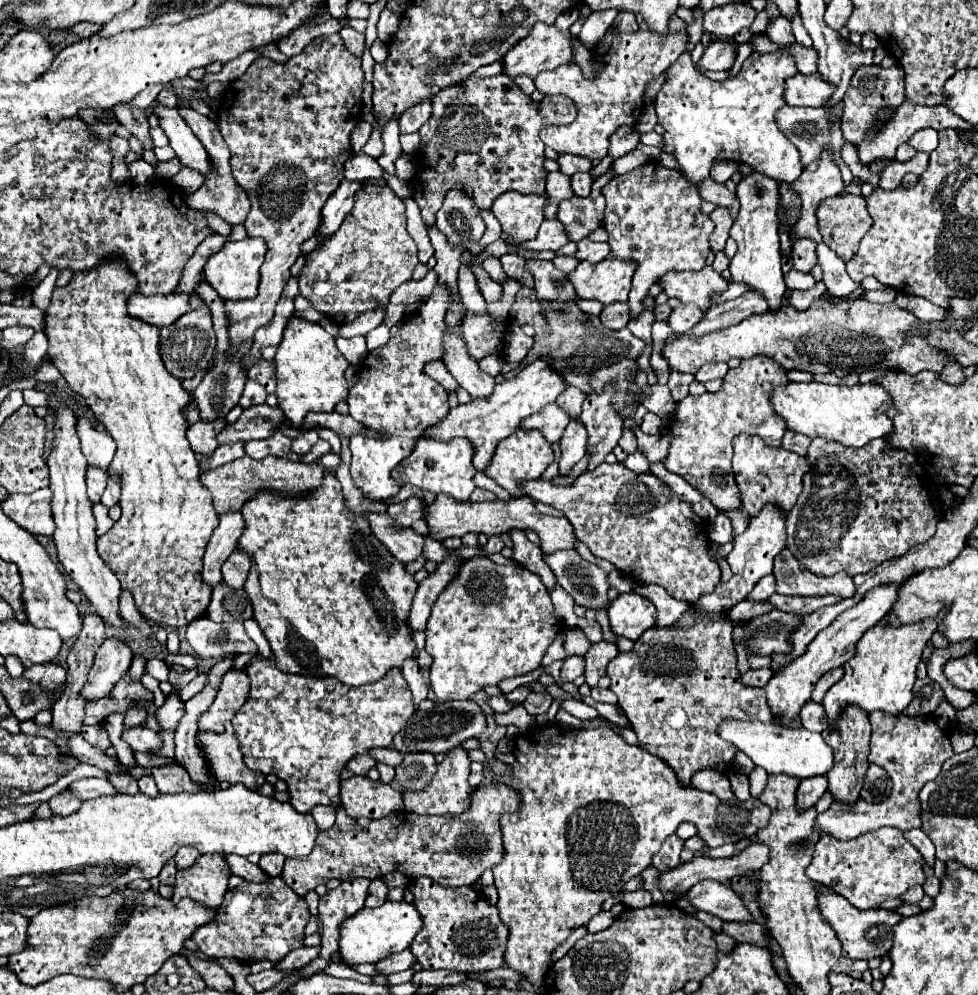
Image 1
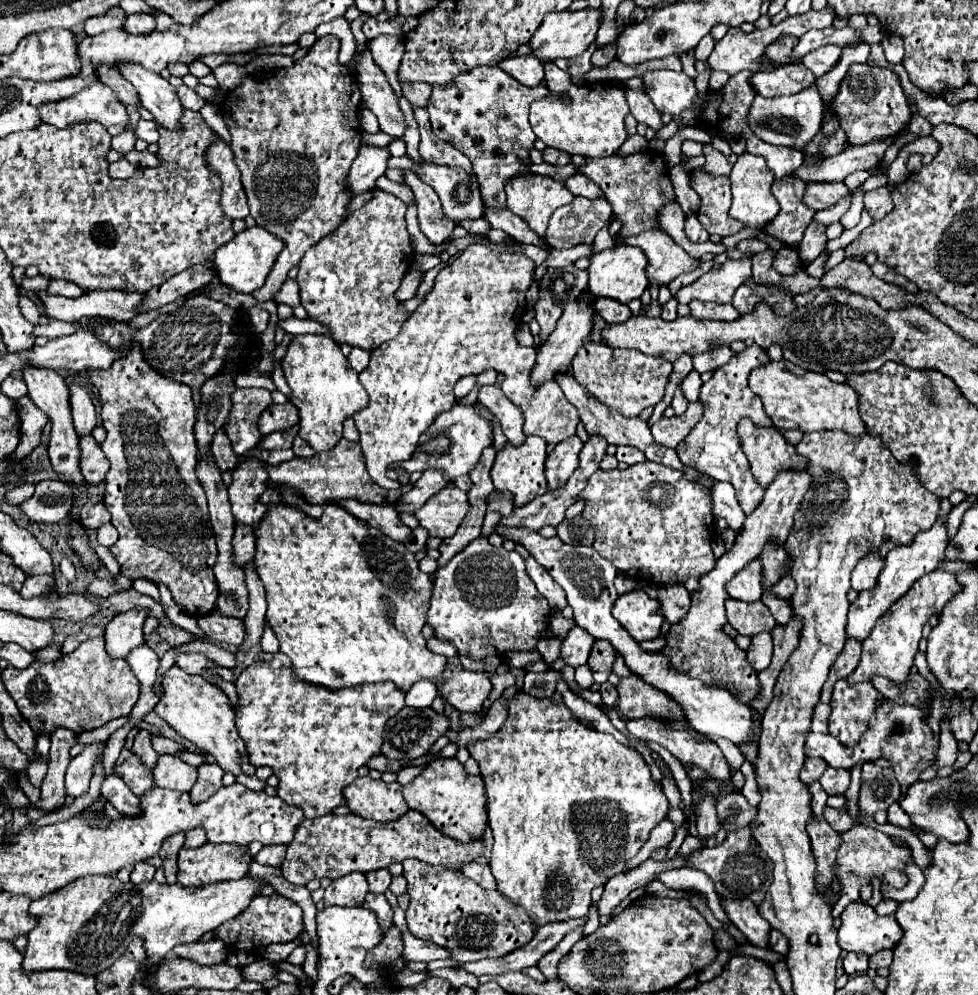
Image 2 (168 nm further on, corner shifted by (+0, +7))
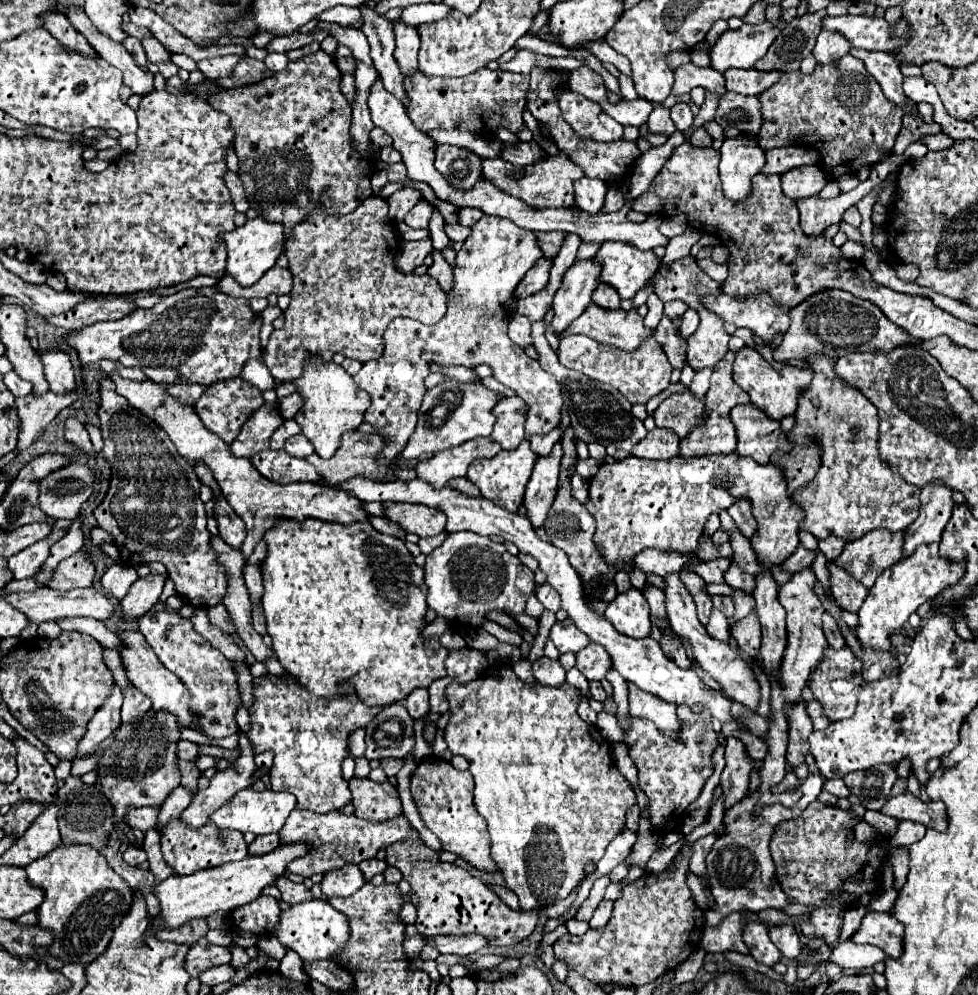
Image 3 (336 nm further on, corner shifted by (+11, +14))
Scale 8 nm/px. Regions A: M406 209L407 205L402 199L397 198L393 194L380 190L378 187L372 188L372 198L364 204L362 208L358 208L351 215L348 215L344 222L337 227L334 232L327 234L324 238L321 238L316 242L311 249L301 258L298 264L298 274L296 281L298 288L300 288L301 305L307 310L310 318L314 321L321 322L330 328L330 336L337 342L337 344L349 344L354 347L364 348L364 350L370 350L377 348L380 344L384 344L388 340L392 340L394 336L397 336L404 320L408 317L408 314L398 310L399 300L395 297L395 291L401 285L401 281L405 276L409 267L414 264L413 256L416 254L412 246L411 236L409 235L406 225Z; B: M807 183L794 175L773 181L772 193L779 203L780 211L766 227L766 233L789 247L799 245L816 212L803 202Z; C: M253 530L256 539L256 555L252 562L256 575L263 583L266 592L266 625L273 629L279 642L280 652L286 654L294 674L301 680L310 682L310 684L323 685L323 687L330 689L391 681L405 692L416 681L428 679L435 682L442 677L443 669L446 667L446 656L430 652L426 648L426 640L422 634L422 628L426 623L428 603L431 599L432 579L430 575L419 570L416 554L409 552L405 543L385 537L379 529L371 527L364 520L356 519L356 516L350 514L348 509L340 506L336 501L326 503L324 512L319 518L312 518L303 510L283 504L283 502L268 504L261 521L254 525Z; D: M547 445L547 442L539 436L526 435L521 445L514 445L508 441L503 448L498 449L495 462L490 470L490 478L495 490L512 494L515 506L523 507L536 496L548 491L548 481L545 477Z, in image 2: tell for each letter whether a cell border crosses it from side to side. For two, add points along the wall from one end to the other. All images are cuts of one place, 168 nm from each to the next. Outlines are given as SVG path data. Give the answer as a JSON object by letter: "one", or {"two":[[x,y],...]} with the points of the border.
{"A":"one","B":"one","C":"one","D":"one"}

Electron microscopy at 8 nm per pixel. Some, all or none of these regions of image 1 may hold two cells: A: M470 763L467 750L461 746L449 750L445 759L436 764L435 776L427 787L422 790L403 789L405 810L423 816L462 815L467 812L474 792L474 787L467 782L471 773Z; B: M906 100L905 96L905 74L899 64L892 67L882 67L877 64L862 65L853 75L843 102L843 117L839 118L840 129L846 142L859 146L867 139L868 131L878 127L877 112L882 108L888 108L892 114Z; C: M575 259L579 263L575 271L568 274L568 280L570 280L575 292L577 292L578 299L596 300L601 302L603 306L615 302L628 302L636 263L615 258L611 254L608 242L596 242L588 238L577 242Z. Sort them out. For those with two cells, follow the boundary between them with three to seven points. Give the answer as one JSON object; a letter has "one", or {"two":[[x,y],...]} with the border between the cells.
{"A":"one","B":"one","C":{"two":[[610,254],[598,262],[588,262],[585,259],[579,262]]}}

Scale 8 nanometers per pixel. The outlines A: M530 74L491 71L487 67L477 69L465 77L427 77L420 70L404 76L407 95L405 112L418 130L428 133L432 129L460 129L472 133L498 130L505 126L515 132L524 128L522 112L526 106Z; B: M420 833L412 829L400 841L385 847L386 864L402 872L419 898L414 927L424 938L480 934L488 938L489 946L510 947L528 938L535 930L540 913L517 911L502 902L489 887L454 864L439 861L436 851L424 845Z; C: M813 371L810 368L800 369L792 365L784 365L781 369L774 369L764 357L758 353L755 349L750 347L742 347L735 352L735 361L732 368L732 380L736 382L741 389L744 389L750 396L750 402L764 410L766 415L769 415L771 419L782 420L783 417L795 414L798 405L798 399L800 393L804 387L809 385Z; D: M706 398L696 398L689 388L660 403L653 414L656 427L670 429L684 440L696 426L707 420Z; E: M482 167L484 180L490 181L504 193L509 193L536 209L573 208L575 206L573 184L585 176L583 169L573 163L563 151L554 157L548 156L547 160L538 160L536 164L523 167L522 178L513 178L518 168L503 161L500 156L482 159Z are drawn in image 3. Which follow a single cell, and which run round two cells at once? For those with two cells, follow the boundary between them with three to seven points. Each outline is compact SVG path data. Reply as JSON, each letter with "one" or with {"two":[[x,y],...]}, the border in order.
{"A":"one","B":"one","C":"one","D":"one","E":"one"}

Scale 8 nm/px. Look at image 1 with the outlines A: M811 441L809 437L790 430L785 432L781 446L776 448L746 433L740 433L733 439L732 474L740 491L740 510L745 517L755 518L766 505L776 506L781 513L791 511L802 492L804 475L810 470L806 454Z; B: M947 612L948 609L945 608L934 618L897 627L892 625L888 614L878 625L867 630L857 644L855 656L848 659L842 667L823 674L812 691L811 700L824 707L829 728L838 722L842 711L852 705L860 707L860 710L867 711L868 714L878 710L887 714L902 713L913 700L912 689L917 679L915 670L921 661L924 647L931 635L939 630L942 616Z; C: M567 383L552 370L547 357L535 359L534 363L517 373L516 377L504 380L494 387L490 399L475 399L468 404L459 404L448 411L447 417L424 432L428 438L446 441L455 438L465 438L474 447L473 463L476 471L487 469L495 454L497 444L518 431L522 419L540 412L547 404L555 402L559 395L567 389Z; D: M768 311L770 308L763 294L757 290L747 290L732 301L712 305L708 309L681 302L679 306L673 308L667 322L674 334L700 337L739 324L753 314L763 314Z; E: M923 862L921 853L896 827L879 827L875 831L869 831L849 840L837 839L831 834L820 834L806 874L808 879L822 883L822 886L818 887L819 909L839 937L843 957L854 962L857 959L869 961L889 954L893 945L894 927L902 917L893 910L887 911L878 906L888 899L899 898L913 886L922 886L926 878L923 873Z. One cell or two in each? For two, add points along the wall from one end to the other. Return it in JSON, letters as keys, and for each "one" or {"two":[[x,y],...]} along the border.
{"A":{"two":[[781,446],[793,452],[805,457]]},"B":{"two":[[842,667],[842,676],[826,691],[822,703]]},"C":"one","D":{"two":[[706,309],[703,318],[688,333]]},"E":{"two":[[822,886],[825,885],[832,888],[859,909],[877,908]]}}

